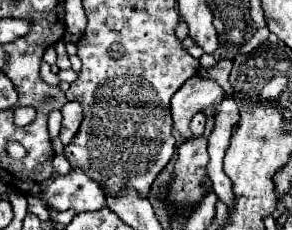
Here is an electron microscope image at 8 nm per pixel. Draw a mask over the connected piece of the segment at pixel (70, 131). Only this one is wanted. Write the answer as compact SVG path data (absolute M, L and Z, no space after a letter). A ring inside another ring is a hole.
M69 101L69 103L61 109L61 113L63 113L63 127L61 127L61 135L59 135L59 137L61 137L63 145L67 145L67 143L75 137L79 125L81 125L81 119L83 119L81 103L79 103L79 101Z

